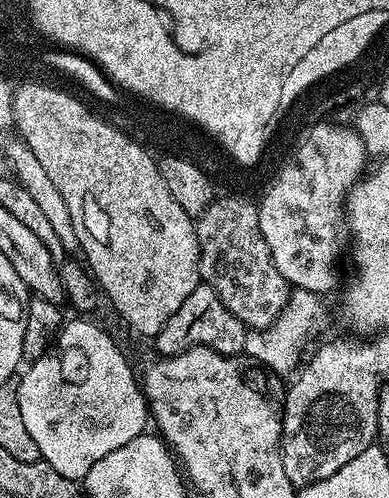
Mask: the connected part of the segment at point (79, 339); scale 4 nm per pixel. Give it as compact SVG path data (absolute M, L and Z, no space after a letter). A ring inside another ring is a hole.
M80 318L84 319L65 322L48 352L27 364L28 372L19 376L16 389L22 422L38 444L41 460L73 481L83 481L86 473L90 473L106 453L114 453L114 449L122 449L126 441L134 441L134 437L145 434L147 427L144 426L150 423L148 401L127 357L98 324L88 320L91 318Z

